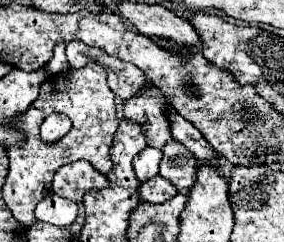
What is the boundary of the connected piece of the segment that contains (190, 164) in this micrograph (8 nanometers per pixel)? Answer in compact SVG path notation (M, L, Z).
M169 141L163 145L163 159L161 159L161 169L159 175L169 179L179 191L187 191L193 187L195 181L195 171L197 171L197 159L189 149L185 149L177 141Z

